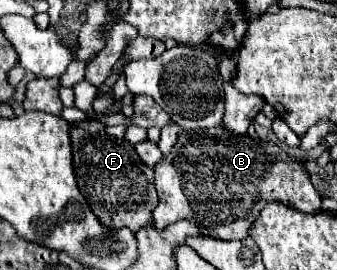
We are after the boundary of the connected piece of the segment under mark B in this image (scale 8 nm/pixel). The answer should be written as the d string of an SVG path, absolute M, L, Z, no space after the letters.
M217 128L219 136L205 136L205 138L179 138L175 148L165 154L155 170L155 186L159 194L159 206L153 212L157 230L165 230L169 224L179 220L189 220L199 226L201 236L219 238L219 240L245 240L249 236L251 224L259 218L261 210L269 202L281 202L285 206L293 206L303 214L317 214L321 212L321 194L309 180L309 174L303 168L299 158L287 156L277 144L269 140L253 142L251 136L233 138L233 134L225 134L225 130Z

